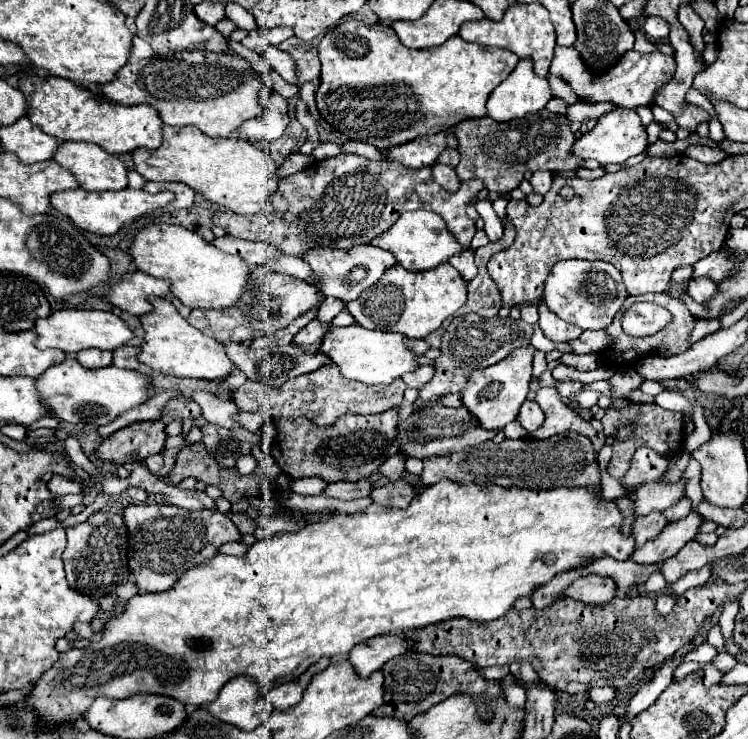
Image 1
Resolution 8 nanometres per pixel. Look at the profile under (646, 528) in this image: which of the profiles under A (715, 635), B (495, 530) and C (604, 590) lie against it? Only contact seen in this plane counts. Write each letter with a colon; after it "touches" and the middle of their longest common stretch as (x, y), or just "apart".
A: apart
B: touches (634, 538)
C: apart

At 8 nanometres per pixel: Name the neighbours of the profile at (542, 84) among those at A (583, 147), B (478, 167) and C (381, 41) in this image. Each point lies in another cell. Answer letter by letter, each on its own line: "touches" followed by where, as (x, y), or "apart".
A: apart
B: touches (515, 118)
C: touches (497, 86)

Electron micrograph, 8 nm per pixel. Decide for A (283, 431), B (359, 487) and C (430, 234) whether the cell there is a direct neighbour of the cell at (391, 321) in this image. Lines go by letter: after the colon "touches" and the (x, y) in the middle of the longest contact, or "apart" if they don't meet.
A: apart
B: apart
C: touches (420, 271)

